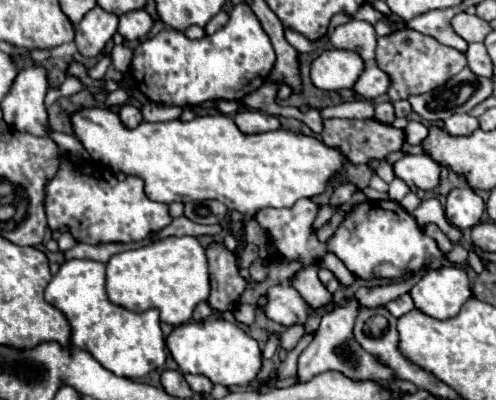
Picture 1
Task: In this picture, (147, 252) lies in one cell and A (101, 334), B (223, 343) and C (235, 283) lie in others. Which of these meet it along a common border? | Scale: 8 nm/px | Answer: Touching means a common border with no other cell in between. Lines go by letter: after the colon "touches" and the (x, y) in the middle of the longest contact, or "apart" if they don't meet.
A: touches (124, 307)
B: touches (181, 325)
C: touches (208, 273)

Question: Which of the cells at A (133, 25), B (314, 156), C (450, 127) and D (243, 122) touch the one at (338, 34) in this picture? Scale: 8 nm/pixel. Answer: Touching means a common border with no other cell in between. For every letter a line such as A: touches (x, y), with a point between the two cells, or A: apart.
A: apart
B: apart
C: apart
D: apart

